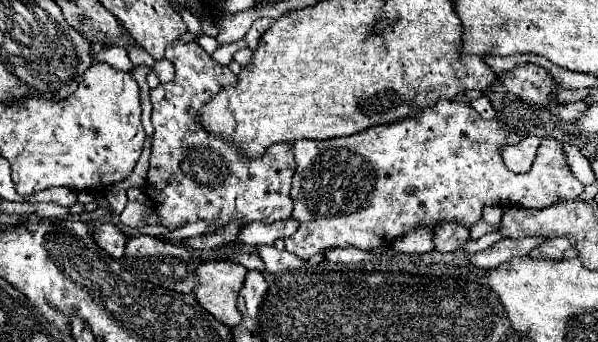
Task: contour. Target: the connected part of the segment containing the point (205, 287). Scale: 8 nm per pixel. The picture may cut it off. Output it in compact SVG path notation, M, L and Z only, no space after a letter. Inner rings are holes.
M210 260L198 266L198 286L192 290L198 304L226 326L236 326L242 314L236 308L236 298L242 288L246 268L230 260Z

